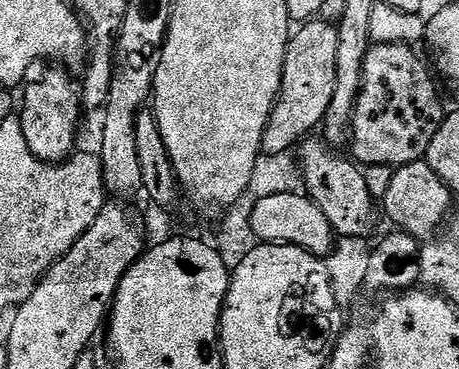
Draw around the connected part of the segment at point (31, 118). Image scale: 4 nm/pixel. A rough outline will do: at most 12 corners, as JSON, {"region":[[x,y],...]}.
{"region":[[61,65],[30,69],[19,103],[27,149],[60,165],[83,108]]}

